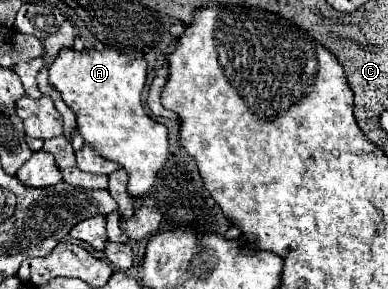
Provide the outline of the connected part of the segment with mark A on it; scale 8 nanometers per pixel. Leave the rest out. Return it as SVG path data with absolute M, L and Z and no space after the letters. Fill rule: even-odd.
M61 49L53 65L49 67L49 83L73 109L77 117L77 129L81 131L85 143L91 145L93 151L97 151L101 157L117 161L127 171L127 189L131 197L141 197L153 187L159 169L167 163L169 157L167 127L153 121L141 105L145 81L147 63L139 57L129 59L115 49Z

